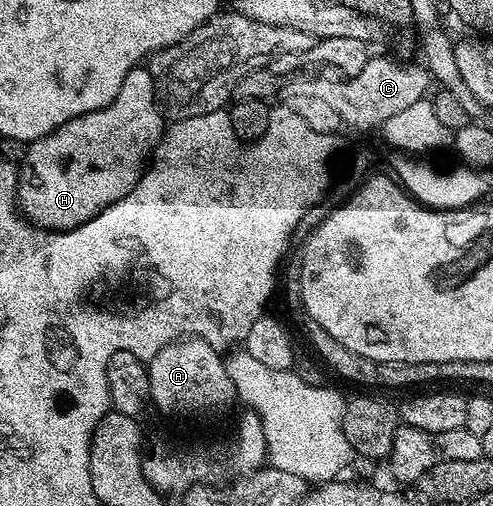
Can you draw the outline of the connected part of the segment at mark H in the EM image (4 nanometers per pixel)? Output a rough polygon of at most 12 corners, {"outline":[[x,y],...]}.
{"outline":[[147,67],[27,145],[18,204],[68,232],[134,190],[166,120]]}

